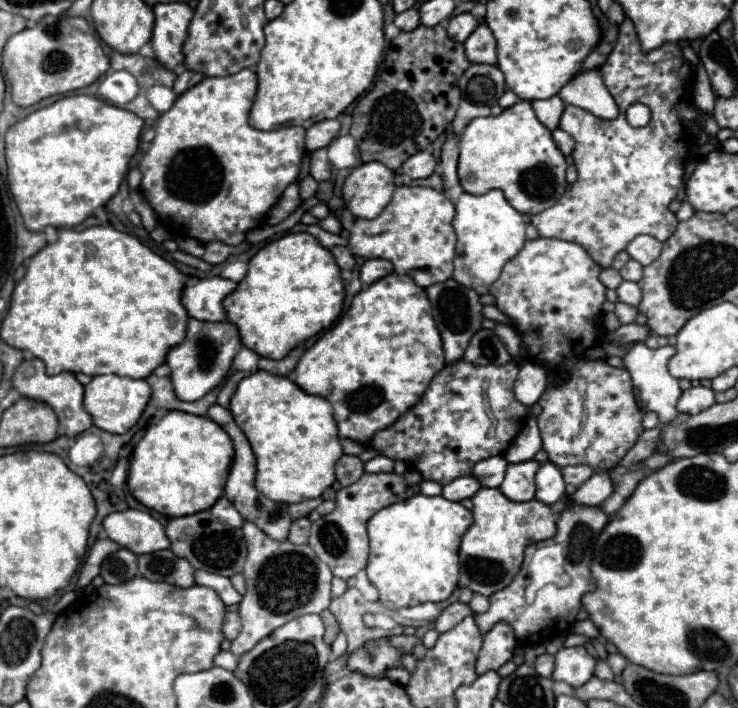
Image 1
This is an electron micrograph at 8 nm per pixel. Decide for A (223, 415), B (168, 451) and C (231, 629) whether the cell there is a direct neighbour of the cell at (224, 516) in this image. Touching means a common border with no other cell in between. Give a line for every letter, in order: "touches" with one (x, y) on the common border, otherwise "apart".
A: touches (234, 507)
B: touches (216, 500)
C: apart

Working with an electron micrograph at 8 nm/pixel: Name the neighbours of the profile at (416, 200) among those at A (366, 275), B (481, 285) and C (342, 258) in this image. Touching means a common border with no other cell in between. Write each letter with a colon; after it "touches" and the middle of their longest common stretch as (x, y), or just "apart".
A: touches (381, 258)
B: touches (456, 238)
C: touches (351, 252)

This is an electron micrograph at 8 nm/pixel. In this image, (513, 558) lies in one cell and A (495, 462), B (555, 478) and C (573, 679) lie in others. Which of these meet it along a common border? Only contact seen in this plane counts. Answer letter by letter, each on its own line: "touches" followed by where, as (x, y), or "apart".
A: touches (490, 487)
B: touches (543, 502)
C: apart

